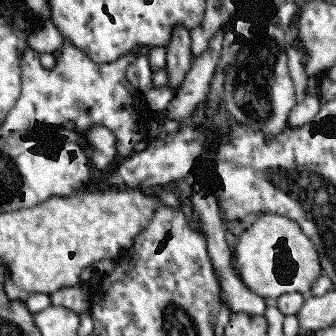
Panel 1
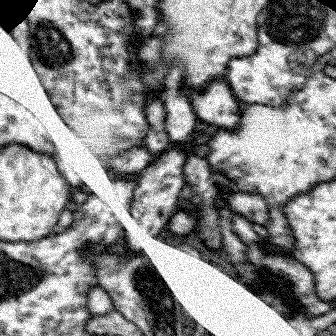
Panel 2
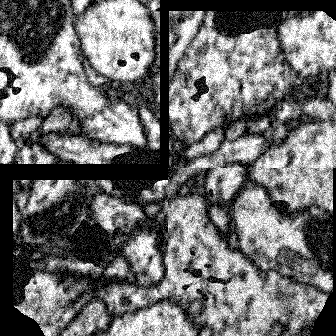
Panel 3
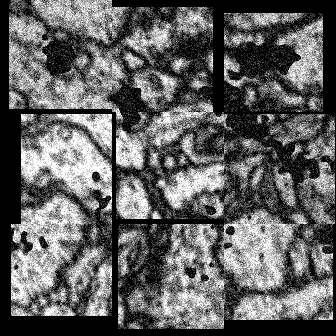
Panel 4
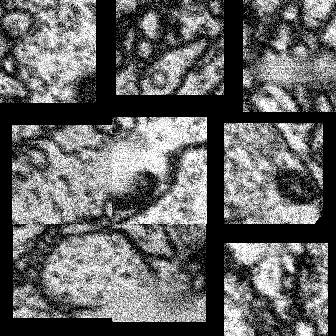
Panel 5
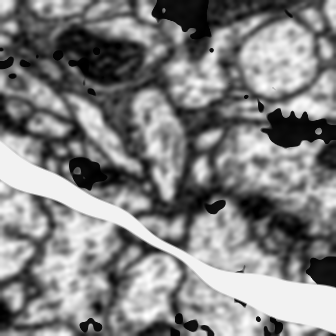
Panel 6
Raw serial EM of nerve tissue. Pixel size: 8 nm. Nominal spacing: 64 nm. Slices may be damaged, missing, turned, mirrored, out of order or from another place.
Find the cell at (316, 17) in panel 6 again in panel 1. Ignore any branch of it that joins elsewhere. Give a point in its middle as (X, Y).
(324, 285)

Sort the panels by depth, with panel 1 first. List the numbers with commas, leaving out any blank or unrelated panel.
1, 6, 2, 3, 5, 4

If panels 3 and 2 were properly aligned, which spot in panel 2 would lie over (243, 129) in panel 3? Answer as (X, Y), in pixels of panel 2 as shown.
(148, 73)

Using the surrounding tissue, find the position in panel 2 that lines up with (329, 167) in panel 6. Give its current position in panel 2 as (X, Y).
(76, 46)

